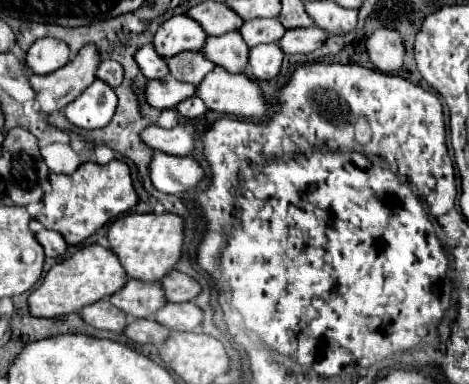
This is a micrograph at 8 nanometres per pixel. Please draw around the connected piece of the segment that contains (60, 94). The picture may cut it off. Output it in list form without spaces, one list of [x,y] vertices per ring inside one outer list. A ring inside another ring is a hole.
[[[86,45],[62,69],[50,75],[30,75],[28,83],[36,93],[36,101],[42,113],[50,115],[72,103],[96,79],[98,63],[100,59],[96,47]]]

